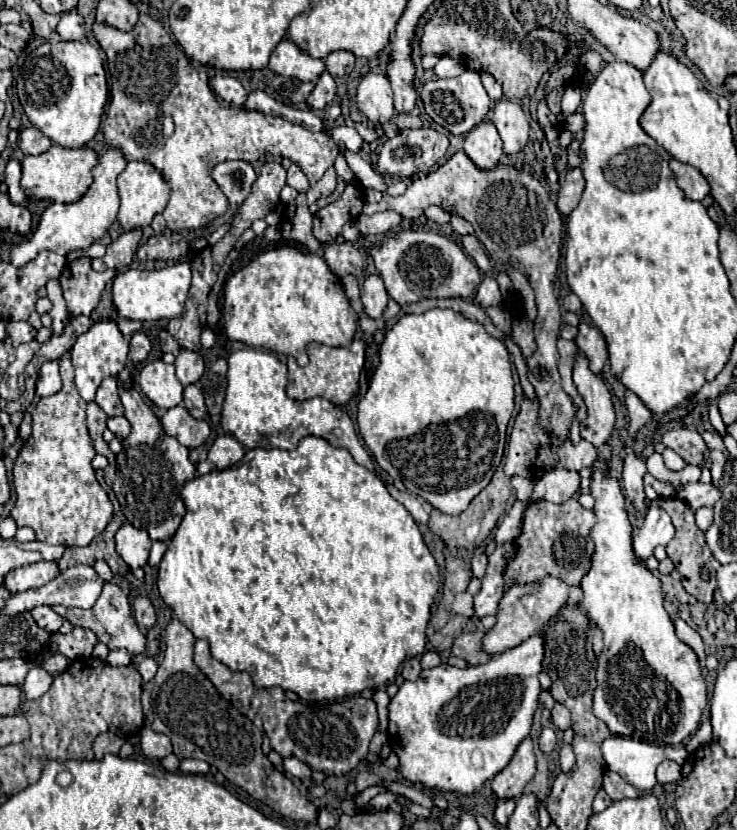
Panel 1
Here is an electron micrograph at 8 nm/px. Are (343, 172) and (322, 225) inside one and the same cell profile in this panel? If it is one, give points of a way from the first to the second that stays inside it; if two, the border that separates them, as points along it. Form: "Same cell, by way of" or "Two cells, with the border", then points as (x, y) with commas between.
Two cells, with the border (314, 214), (319, 209), (336, 201), (343, 194), (348, 184), (358, 183)

